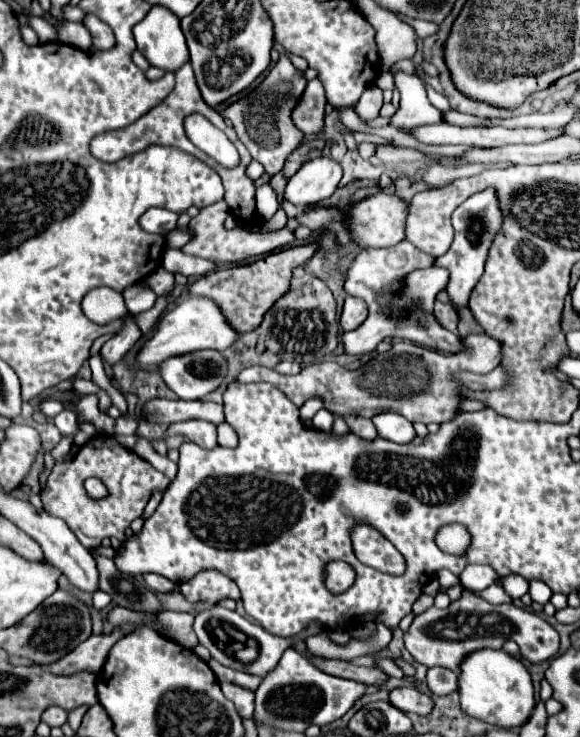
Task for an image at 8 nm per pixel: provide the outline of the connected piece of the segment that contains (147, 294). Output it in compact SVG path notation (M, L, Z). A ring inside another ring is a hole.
M138 283L128 287L124 291L124 301L126 301L126 307L132 315L136 313L142 313L142 311L148 311L154 307L156 303L156 293L152 289L142 289Z

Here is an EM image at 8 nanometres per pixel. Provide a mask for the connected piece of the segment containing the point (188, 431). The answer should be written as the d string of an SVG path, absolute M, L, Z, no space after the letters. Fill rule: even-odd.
M190 419L190 421L182 421L173 423L166 430L163 439L174 436L177 433L186 435L192 443L204 447L204 449L213 449L217 443L217 427L212 425L210 421L198 421L198 419ZM204 439L208 439L208 445L204 445Z

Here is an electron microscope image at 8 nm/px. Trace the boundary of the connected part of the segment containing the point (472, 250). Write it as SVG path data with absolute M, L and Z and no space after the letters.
M484 189L468 197L462 205L456 207L452 213L452 225L454 225L454 243L446 251L446 255L438 257L434 265L446 267L450 271L450 283L448 283L448 295L452 297L452 303L456 307L466 307L470 291L478 283L478 279L484 273L484 263L488 257L490 241L494 239L494 233L502 227L502 211L498 211L498 197L494 189Z

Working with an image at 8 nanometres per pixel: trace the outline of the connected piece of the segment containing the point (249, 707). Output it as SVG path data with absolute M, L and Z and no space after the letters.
M220 683L222 693L236 705L236 711L240 713L240 717L252 717L254 713L254 693L250 689L238 687L234 683Z

